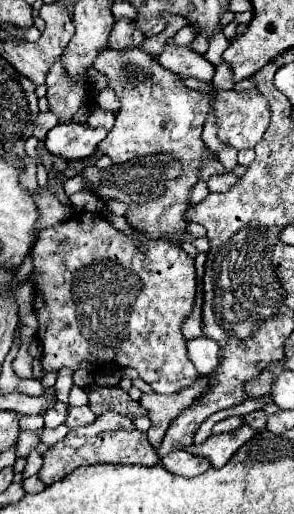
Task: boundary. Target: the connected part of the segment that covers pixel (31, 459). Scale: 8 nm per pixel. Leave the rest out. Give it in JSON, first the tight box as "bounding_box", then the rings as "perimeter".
{"bounding_box":[22,451,41,480],"perimeter":[[[31,451],[31,455],[27,457],[27,467],[25,467],[25,471],[22,473],[23,480],[27,479],[27,477],[31,477],[31,475],[37,475],[39,467],[41,467],[41,457],[39,457],[37,451]]]}

